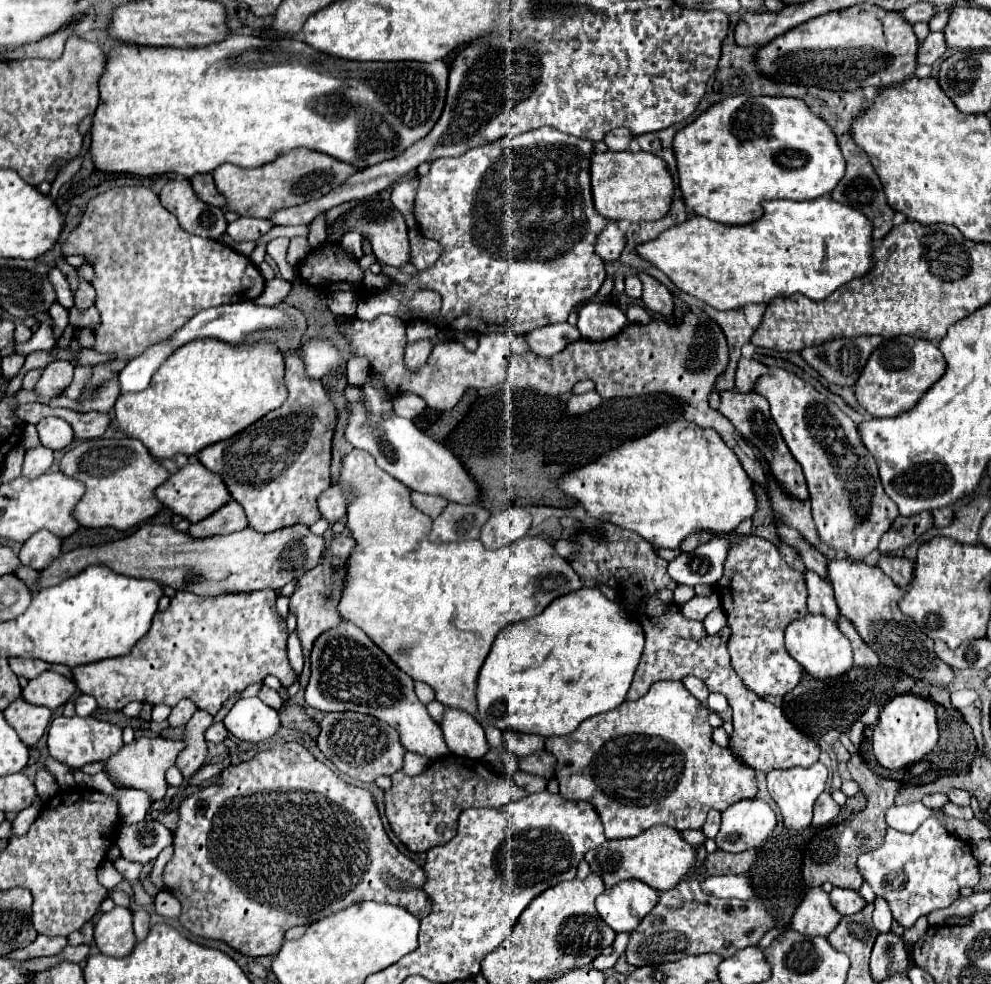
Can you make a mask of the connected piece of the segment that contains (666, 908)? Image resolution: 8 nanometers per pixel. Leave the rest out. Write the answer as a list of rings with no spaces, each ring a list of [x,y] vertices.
[[[700,869],[698,875],[680,881],[674,889],[660,895],[660,903],[630,933],[630,941],[626,947],[626,961],[630,965],[658,965],[702,953],[732,957],[738,949],[756,945],[764,937],[764,933],[776,925],[776,921],[760,901],[718,899],[706,895],[700,889],[700,883],[704,879],[706,873],[704,869]]]

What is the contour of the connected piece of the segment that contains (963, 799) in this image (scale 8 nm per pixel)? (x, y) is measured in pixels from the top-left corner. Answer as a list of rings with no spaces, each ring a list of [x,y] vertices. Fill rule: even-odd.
[[[952,789],[952,791],[948,793],[948,797],[950,797],[950,801],[952,801],[952,803],[956,803],[956,805],[960,805],[960,807],[970,805],[970,793],[968,793],[968,791]]]

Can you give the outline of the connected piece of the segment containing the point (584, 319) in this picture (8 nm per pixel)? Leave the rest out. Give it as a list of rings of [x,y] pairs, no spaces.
[[[590,301],[580,309],[578,331],[582,333],[582,339],[606,341],[614,337],[614,333],[620,333],[628,323],[630,321],[616,305]]]

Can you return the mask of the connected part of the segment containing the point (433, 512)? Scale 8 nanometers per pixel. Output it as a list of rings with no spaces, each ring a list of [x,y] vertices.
[[[412,493],[412,503],[422,511],[422,513],[426,513],[428,517],[432,517],[432,519],[436,519],[440,513],[442,513],[442,509],[448,505],[448,501],[446,499],[442,499],[442,497],[434,497],[434,495],[422,495],[422,493]]]

